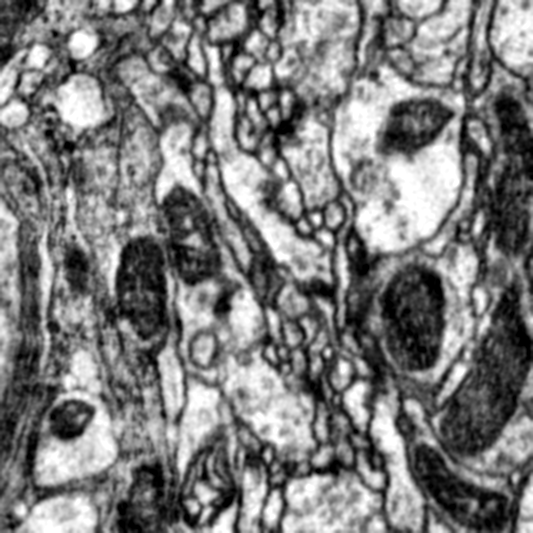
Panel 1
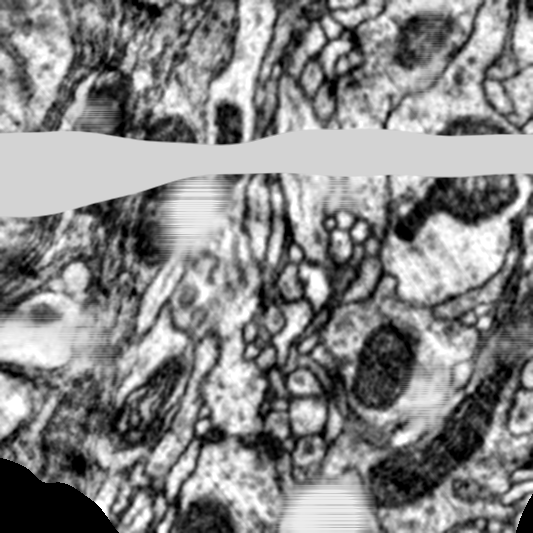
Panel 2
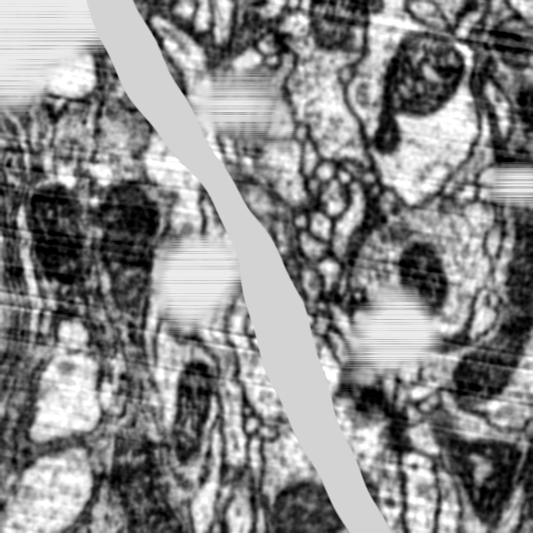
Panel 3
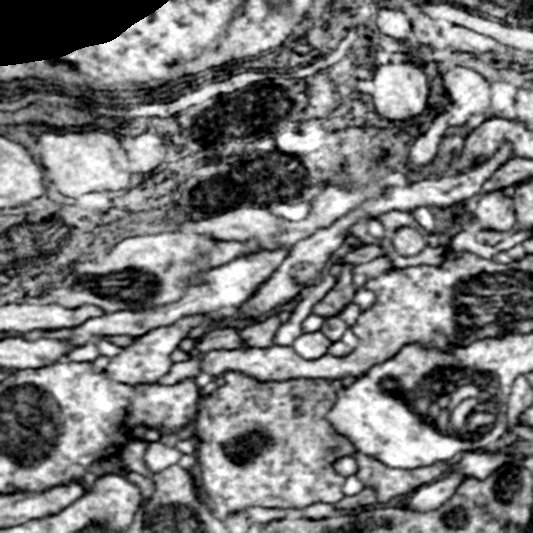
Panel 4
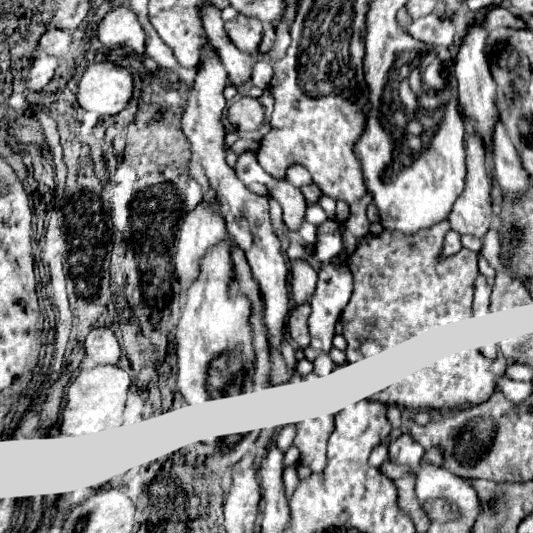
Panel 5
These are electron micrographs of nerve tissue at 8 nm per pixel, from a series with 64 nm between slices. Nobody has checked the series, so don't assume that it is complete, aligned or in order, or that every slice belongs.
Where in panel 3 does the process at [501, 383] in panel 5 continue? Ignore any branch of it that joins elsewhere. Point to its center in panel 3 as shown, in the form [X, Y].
[485, 317]

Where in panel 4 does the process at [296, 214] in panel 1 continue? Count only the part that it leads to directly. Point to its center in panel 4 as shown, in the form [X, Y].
[349, 316]

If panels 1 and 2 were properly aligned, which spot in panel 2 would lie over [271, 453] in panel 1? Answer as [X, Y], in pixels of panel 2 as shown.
[202, 417]

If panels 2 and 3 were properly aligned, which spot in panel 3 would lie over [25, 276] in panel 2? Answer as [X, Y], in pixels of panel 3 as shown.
[20, 352]

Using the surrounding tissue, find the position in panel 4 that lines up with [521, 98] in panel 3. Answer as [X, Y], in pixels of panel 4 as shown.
[458, 503]

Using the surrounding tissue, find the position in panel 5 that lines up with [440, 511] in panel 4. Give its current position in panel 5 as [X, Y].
[515, 148]

